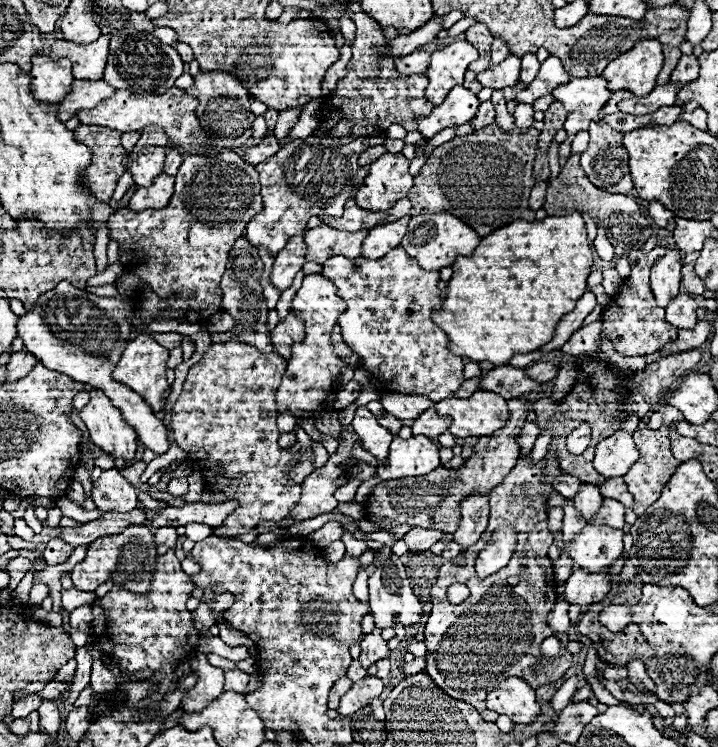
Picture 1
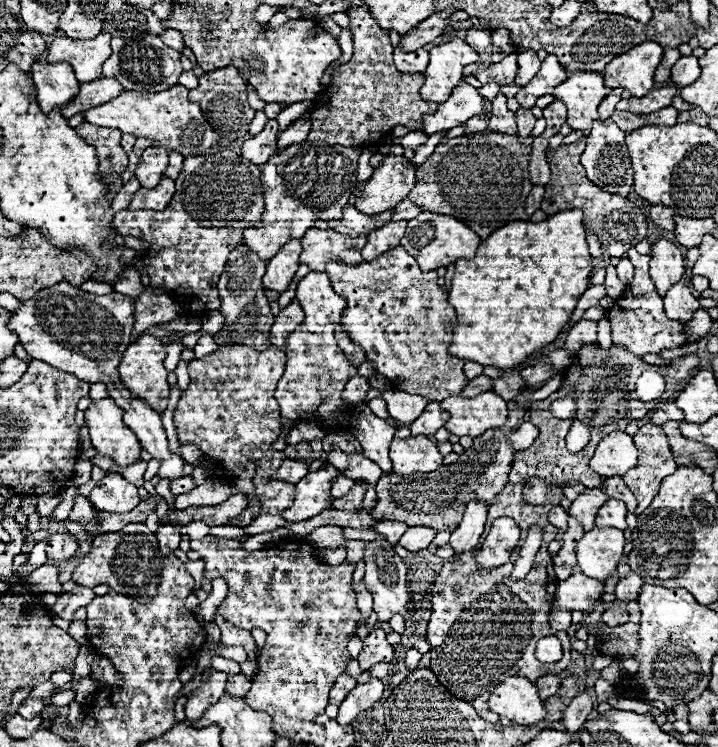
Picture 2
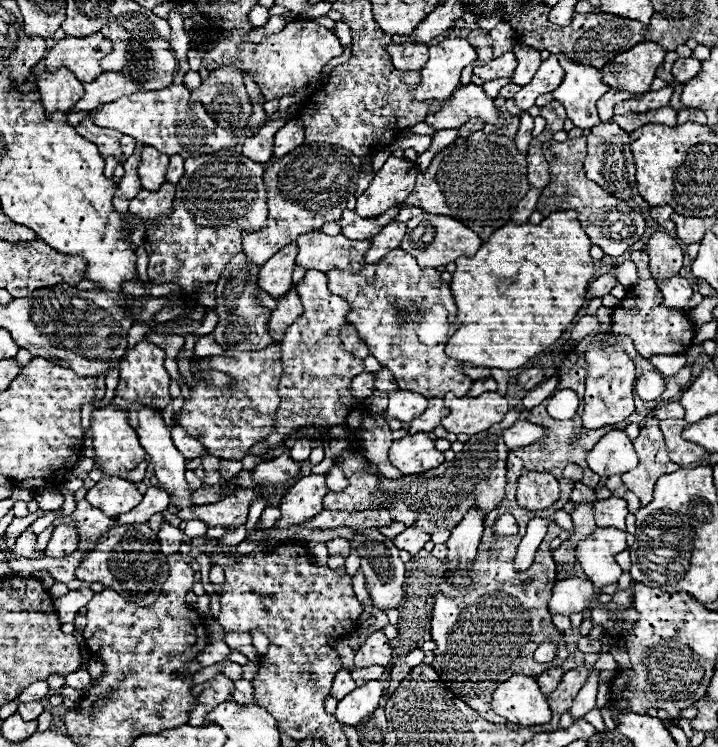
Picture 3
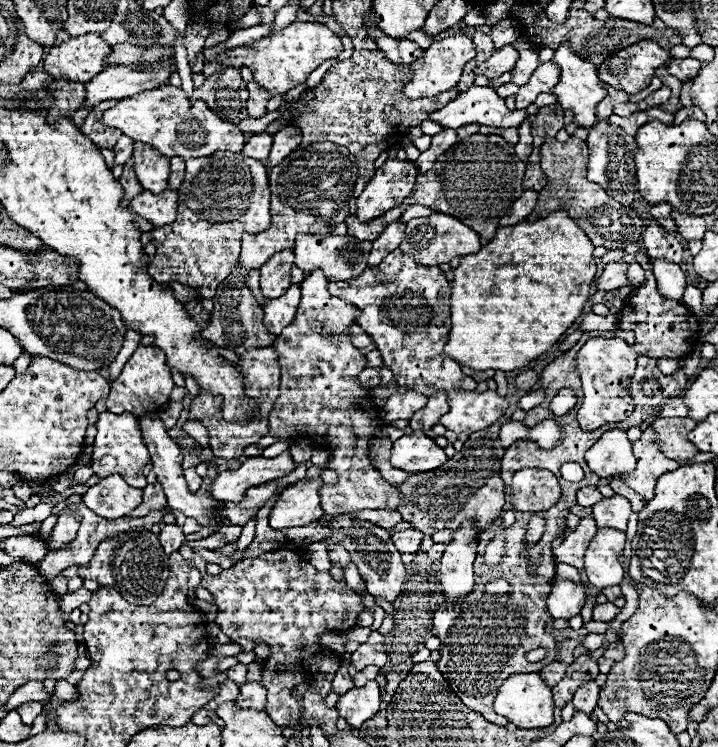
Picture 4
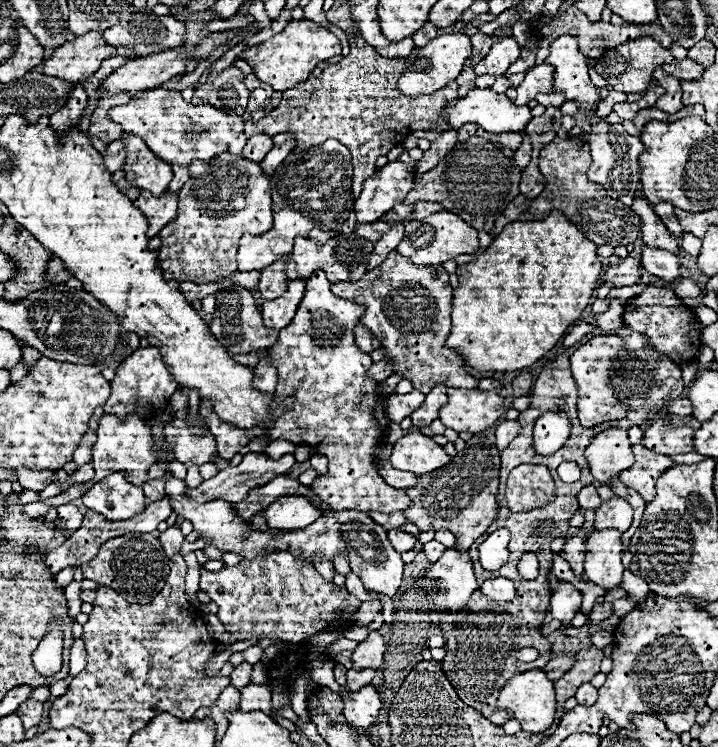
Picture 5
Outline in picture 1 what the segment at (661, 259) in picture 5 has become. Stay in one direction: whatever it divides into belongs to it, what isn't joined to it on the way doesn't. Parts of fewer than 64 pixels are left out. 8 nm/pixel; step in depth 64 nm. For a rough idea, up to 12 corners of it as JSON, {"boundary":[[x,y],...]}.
{"boundary":[[680,292],[666,308],[678,330],[696,326],[696,300]]}

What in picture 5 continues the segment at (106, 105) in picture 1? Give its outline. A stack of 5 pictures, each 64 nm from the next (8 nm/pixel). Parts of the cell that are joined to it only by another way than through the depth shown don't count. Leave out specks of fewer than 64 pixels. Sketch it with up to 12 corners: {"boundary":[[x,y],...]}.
{"boundary":[[166,88],[112,108],[110,122],[160,160],[242,156],[240,116]]}

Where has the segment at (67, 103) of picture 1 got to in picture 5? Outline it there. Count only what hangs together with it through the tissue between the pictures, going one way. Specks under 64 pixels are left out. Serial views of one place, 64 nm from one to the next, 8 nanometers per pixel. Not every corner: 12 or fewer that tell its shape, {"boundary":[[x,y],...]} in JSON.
{"boundary":[[180,46],[128,60],[100,82],[108,94],[162,86],[186,68]]}

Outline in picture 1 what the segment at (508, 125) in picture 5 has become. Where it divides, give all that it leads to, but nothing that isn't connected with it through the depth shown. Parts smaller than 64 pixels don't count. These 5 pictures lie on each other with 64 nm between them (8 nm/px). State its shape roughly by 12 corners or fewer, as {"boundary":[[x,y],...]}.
{"boundary":[[464,86],[448,92],[430,116],[416,118],[426,140],[470,122],[478,98]]}

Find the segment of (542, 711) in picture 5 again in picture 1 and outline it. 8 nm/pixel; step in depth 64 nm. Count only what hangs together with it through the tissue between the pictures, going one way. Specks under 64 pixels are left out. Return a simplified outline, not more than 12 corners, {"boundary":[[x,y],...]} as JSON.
{"boundary":[[506,678],[486,698],[492,712],[514,724],[538,714],[534,690]]}

